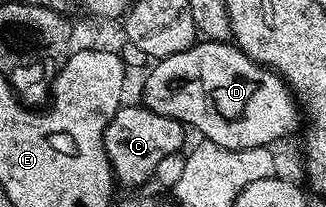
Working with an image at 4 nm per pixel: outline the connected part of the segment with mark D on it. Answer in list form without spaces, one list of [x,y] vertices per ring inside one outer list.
[[[202,39],[200,42],[193,43],[189,49],[181,53],[171,54],[169,57],[158,59],[156,63],[148,69],[149,77],[145,80],[145,100],[144,107],[155,110],[155,114],[163,114],[167,118],[175,118],[179,123],[185,125],[186,129],[193,130],[198,128],[204,139],[215,142],[215,146],[223,146],[227,150],[247,150],[248,148],[263,148],[266,146],[276,145],[276,140],[281,140],[293,127],[299,124],[299,108],[293,99],[293,94],[286,86],[284,80],[277,73],[272,72],[269,68],[262,68],[246,52],[241,51],[236,43],[226,42],[224,40],[207,40]]]

